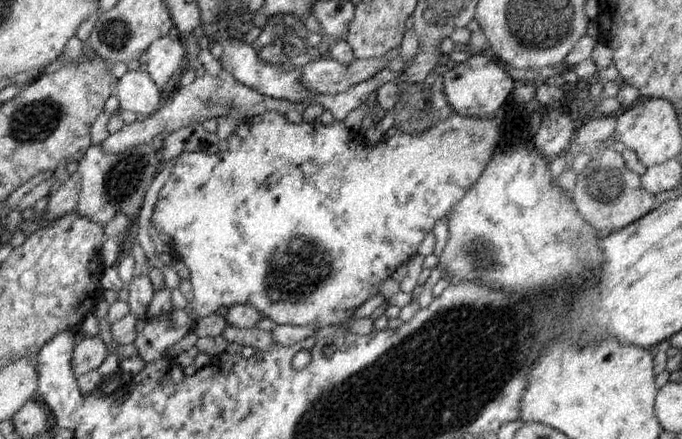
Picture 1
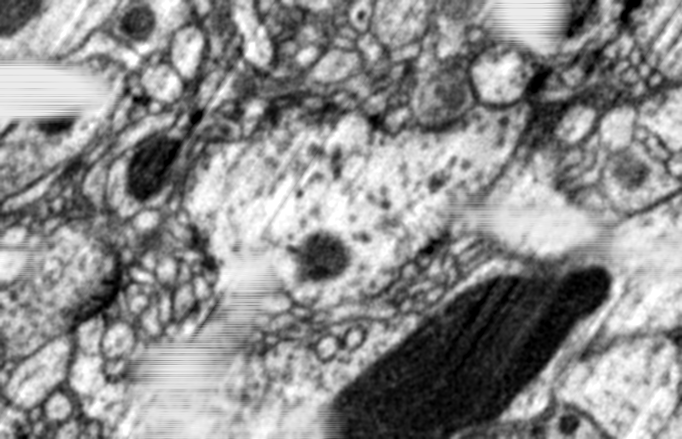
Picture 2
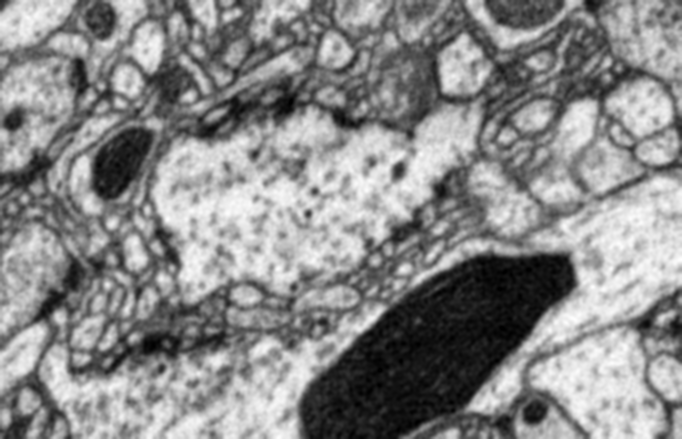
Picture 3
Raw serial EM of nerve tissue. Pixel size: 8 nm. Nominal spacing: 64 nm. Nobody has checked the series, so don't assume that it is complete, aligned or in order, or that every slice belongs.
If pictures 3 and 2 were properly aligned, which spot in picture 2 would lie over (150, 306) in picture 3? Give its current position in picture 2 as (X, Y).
(186, 313)

